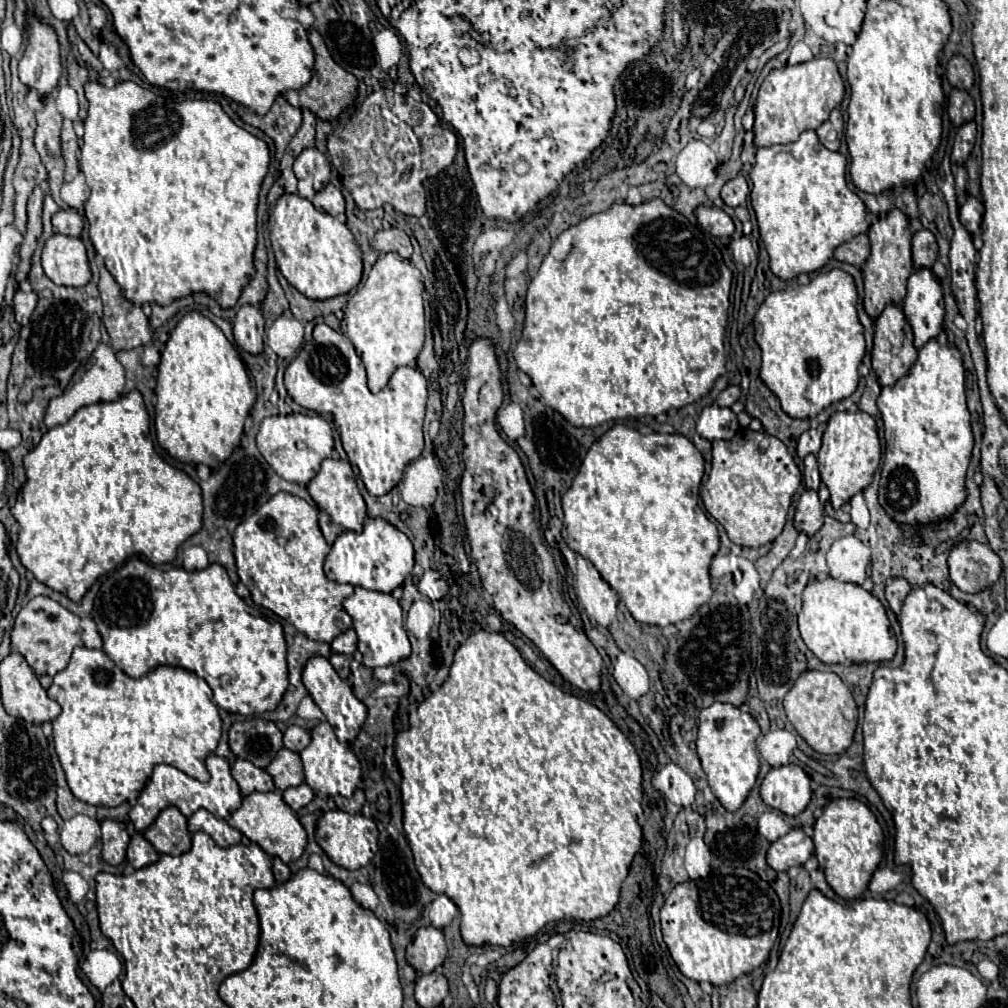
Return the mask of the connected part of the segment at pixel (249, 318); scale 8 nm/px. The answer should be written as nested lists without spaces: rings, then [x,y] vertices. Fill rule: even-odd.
[[[243,304],[233,318],[233,334],[237,344],[249,352],[259,354],[263,350],[263,326],[265,318],[253,304]]]

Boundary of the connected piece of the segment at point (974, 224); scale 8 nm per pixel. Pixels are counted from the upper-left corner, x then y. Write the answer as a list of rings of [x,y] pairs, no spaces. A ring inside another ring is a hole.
[[[969,196],[967,202],[959,210],[959,220],[967,228],[969,234],[979,234],[981,232],[981,220],[983,220],[983,204]]]

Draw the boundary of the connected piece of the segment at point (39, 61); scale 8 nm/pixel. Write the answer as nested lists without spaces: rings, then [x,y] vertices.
[[[29,16],[29,44],[19,60],[19,78],[41,98],[57,88],[61,76],[59,42],[51,26]]]

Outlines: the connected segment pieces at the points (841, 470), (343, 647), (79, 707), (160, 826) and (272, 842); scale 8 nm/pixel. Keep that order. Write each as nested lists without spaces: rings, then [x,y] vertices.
[[[835,412],[823,432],[823,444],[817,452],[821,480],[831,492],[833,508],[841,508],[849,498],[865,490],[873,482],[873,474],[881,460],[881,444],[877,424],[867,412]]]
[[[353,628],[345,630],[343,634],[339,634],[333,642],[331,642],[331,652],[337,654],[353,654],[357,650],[357,634]]]
[[[79,646],[73,650],[67,668],[57,672],[47,694],[61,704],[61,714],[53,720],[53,742],[65,770],[67,786],[75,798],[105,808],[121,806],[123,802],[133,806],[151,778],[153,766],[159,762],[171,764],[199,782],[209,780],[205,758],[215,752],[221,738],[221,716],[209,684],[195,672],[175,666],[157,666],[141,678],[131,678],[119,670],[103,650]]]
[[[175,806],[165,808],[155,818],[155,822],[143,832],[143,836],[153,844],[157,854],[179,856],[191,848],[187,818]]]
[[[253,792],[243,798],[243,804],[227,820],[233,828],[245,834],[251,842],[259,844],[269,856],[279,856],[285,864],[297,860],[307,844],[307,832],[293,814],[293,810],[281,800],[277,792]]]

